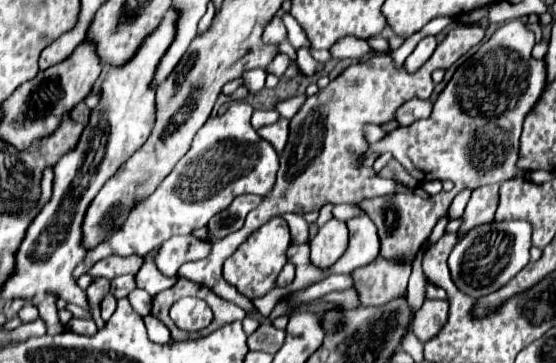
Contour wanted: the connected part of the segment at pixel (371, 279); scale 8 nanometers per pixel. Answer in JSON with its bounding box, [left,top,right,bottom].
[351,256,413,306]

